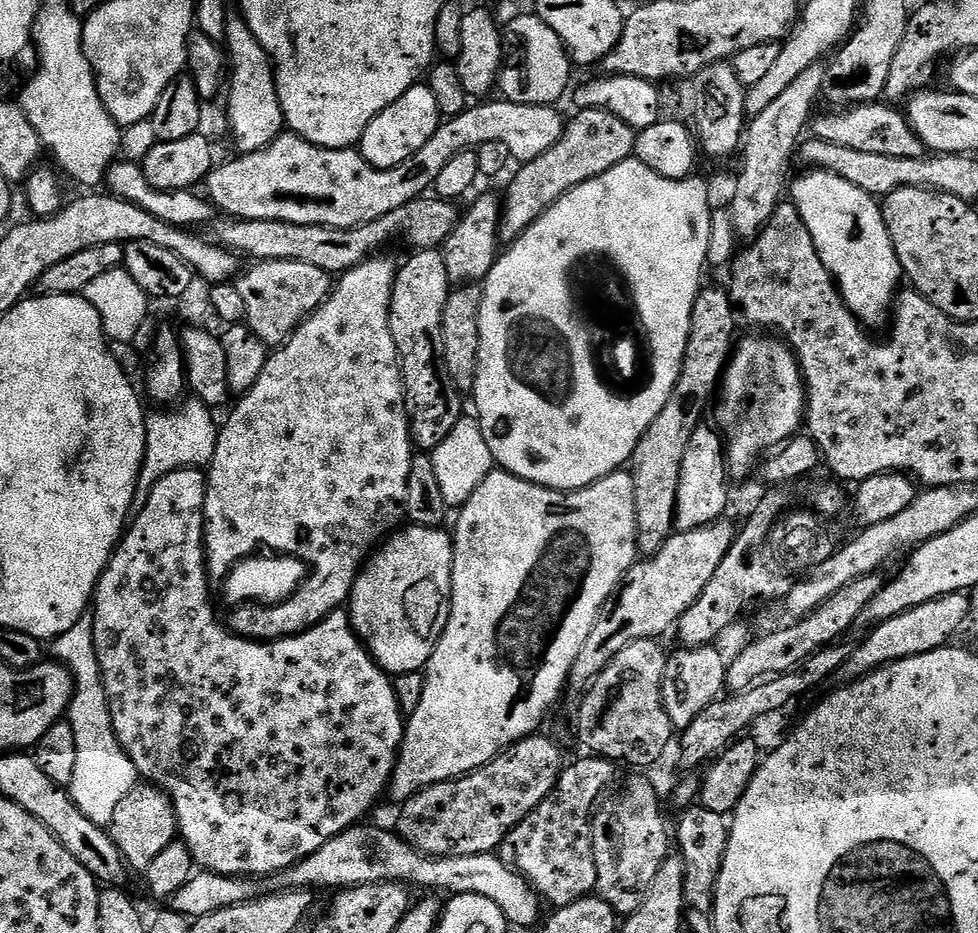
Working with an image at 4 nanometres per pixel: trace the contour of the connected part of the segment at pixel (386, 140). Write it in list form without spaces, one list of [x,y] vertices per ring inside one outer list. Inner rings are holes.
[[[417,82],[410,90],[406,90],[406,94],[402,94],[402,98],[398,98],[398,102],[386,106],[386,110],[382,110],[382,114],[375,116],[370,126],[366,126],[358,151],[362,158],[366,158],[366,162],[370,162],[370,166],[393,168],[418,154],[418,150],[422,150],[422,146],[430,142],[440,123],[442,117],[434,94],[429,90],[427,83]]]

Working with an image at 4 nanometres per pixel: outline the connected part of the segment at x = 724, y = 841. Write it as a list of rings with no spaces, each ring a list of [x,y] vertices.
[[[699,804],[687,807],[678,822],[674,836],[678,838],[679,855],[684,862],[687,876],[683,880],[685,905],[704,916],[709,915],[715,900],[715,890],[722,862],[725,860],[726,846],[729,842],[730,824],[727,817],[706,810]]]

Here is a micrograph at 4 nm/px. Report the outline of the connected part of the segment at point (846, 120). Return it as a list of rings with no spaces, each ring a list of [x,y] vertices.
[[[873,102],[857,104],[847,110],[832,110],[836,112],[829,116],[817,115],[812,120],[810,132],[815,139],[834,142],[850,150],[863,150],[866,154],[890,154],[890,158],[922,158],[926,155],[922,138],[910,126],[907,115],[896,108],[899,107]]]

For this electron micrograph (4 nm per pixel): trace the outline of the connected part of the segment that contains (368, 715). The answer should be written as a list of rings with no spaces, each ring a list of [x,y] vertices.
[[[199,467],[176,469],[154,486],[142,514],[131,521],[96,585],[94,607],[90,612],[94,618],[94,650],[98,654],[98,666],[106,686],[114,734],[134,762],[137,777],[161,788],[171,798],[172,805],[176,807],[179,839],[190,850],[193,861],[205,872],[263,878],[302,862],[302,858],[314,854],[314,850],[322,850],[330,838],[367,817],[364,815],[375,806],[376,799],[389,791],[392,771],[404,745],[406,716],[400,711],[393,677],[373,660],[352,628],[352,617],[347,611],[331,612],[315,628],[271,642],[237,636],[225,621],[223,624],[216,617],[212,592],[208,589],[210,577],[204,550],[204,499],[207,489],[205,473]]]

